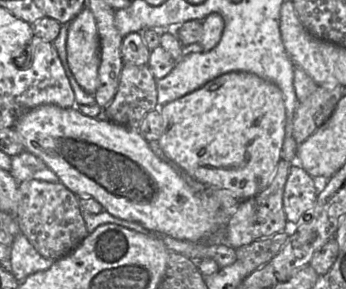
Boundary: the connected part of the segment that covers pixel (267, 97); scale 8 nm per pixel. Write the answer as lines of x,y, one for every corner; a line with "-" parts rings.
232,71
202,87
162,105
163,131
158,143
167,157
203,184
230,191
238,200
248,199
267,187
279,161
285,136
286,110
281,90
253,73

